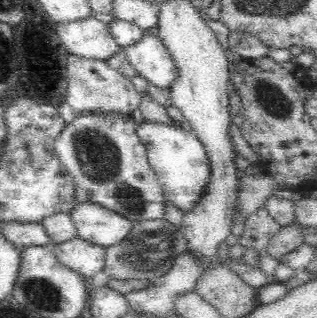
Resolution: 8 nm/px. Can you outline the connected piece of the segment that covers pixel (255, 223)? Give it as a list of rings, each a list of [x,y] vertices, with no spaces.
[[[264,204],[245,220],[244,230],[238,242],[243,247],[252,247],[260,255],[265,255],[265,247],[282,225],[277,223],[264,208]]]

